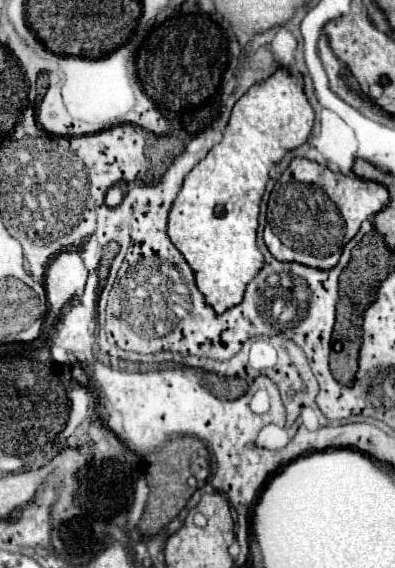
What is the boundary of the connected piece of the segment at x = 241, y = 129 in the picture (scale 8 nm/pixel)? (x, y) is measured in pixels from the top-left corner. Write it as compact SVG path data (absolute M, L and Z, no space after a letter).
M283 67L277 69L267 81L253 85L235 103L221 143L215 145L207 153L207 157L193 167L193 171L185 177L177 199L173 201L167 227L169 239L195 271L197 287L203 293L205 303L211 305L217 313L223 313L229 307L239 305L243 301L247 283L263 269L263 255L255 241L259 201L265 193L271 167L277 165L287 151L307 141L307 137L311 135L313 119L313 109L303 93L303 81L299 77L289 75L289 71Z

